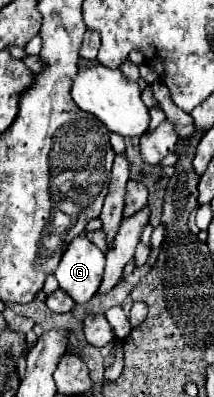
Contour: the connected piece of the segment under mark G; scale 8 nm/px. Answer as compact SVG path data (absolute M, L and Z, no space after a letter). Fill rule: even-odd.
M85 235L75 237L63 253L55 277L59 287L75 301L87 303L99 289L105 269L105 255L87 241Z

